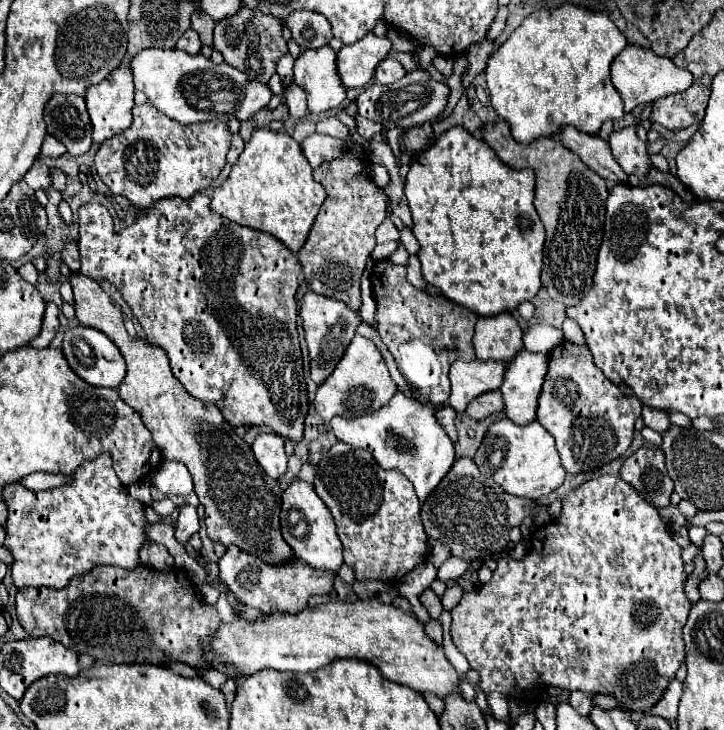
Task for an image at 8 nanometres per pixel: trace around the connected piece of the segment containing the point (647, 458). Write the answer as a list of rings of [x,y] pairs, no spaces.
[[[656,447],[638,449],[624,461],[620,477],[654,507],[662,509],[670,505],[674,483],[668,477],[664,453],[660,449]]]

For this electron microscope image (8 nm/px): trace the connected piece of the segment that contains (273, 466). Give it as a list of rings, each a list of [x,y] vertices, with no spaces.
[[[260,433],[252,445],[258,465],[272,477],[280,479],[286,473],[288,455],[284,453],[284,439],[274,433]]]

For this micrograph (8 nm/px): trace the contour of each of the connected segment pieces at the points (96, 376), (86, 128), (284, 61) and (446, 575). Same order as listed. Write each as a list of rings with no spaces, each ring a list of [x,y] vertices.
[[[78,325],[70,327],[64,333],[64,343],[62,343],[62,353],[68,361],[68,365],[78,373],[86,383],[96,385],[96,387],[118,387],[118,383],[124,379],[126,367],[124,367],[124,357],[118,351],[118,347],[104,335],[102,331]]]
[[[54,93],[44,105],[44,121],[48,133],[60,139],[70,155],[78,157],[90,149],[92,123],[84,97],[74,93]]]
[[[288,53],[288,55],[284,55],[280,61],[278,61],[278,65],[276,65],[276,73],[278,73],[278,77],[280,77],[280,81],[282,81],[282,87],[286,89],[286,87],[290,87],[292,83],[294,83],[294,73],[292,73],[292,65],[294,65],[294,57]]]
[[[451,557],[438,569],[436,578],[442,582],[457,579],[466,573],[466,569],[470,569],[470,567],[472,567],[472,561]]]

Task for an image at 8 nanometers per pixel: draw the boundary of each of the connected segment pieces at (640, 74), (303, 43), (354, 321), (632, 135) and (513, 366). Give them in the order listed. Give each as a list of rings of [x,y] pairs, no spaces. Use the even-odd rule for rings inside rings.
[[[628,45],[614,61],[612,61],[612,85],[620,93],[624,101],[624,111],[630,113],[636,105],[652,103],[654,99],[680,93],[692,85],[692,73],[688,69],[680,69],[668,57],[658,57],[652,49]]]
[[[294,11],[284,23],[292,31],[292,39],[304,51],[328,45],[332,39],[330,23],[326,23],[326,19],[314,11]]]
[[[308,291],[302,299],[300,305],[300,315],[304,321],[304,331],[306,331],[306,343],[310,349],[310,367],[312,367],[312,379],[316,383],[322,383],[326,375],[336,367],[338,359],[342,359],[346,347],[350,345],[352,337],[356,335],[358,325],[362,323],[360,313],[356,309],[350,309],[344,301],[338,299],[328,299],[324,295],[318,295],[314,291]]]
[[[626,127],[620,131],[614,131],[610,135],[610,149],[618,165],[628,175],[636,175],[640,181],[646,179],[648,171],[652,169],[652,161],[646,151],[646,143],[638,139],[636,127]]]
[[[518,351],[512,361],[508,361],[504,381],[500,385],[504,397],[504,413],[516,425],[526,425],[534,421],[534,407],[538,407],[538,391],[542,389],[542,379],[546,375],[546,353]]]

